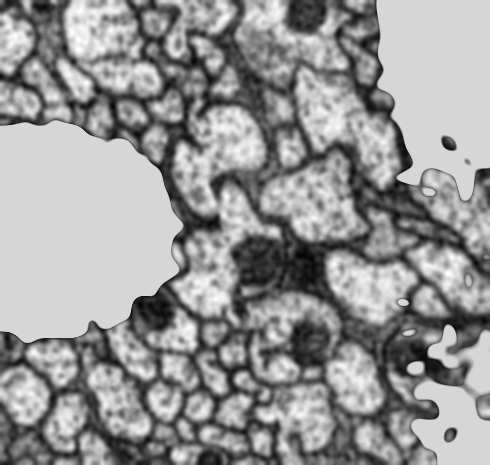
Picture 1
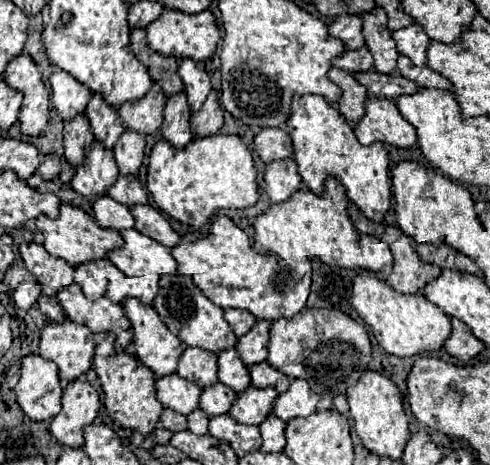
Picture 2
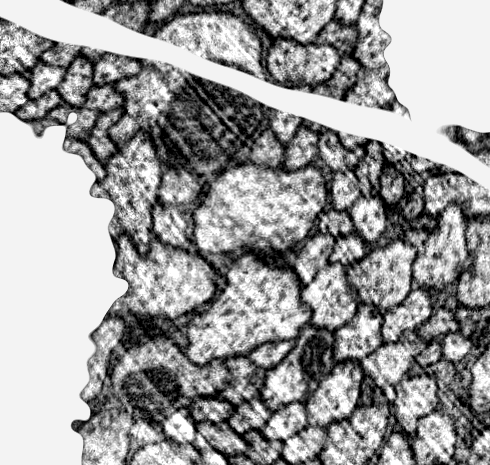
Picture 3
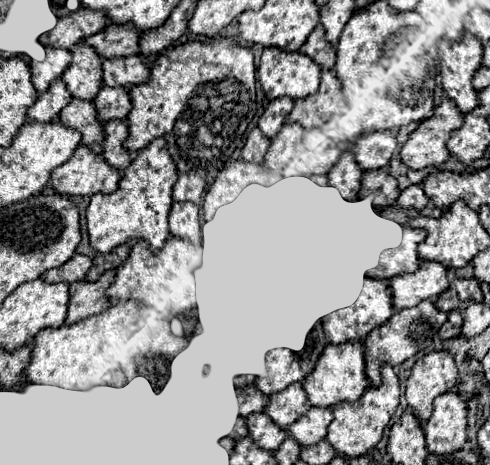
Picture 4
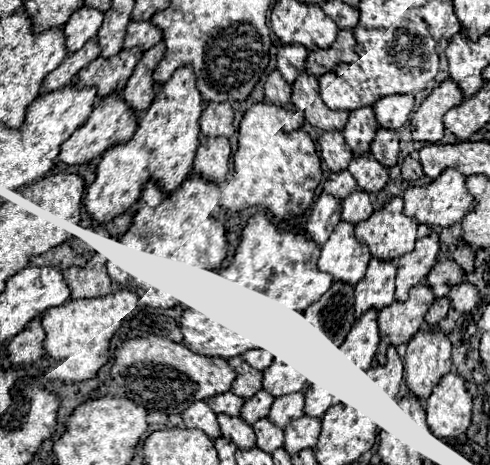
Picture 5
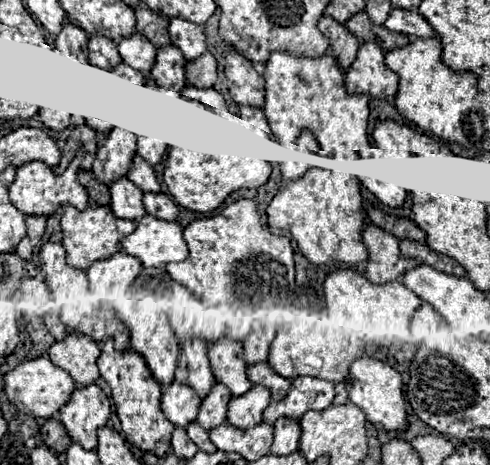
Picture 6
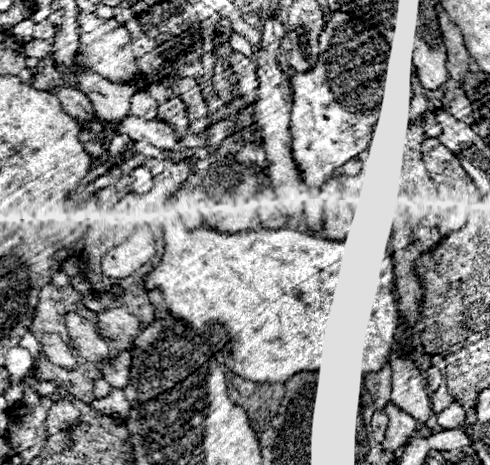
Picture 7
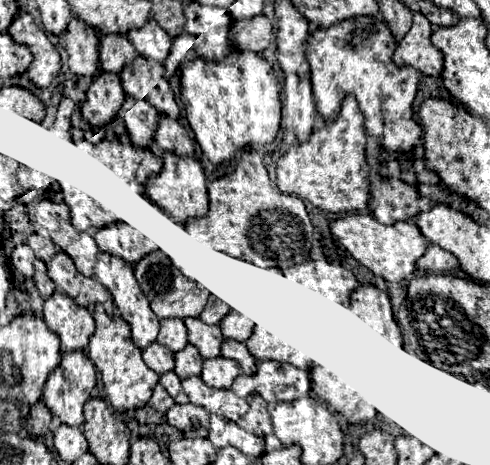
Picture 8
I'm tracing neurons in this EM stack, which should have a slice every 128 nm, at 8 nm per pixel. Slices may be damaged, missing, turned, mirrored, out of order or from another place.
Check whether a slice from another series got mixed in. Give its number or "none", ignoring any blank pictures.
7

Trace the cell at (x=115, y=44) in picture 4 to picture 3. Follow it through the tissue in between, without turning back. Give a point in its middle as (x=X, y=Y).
(x=117, y=15)

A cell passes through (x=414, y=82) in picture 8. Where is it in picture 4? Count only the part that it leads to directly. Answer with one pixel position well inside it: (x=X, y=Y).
(x=139, y=210)

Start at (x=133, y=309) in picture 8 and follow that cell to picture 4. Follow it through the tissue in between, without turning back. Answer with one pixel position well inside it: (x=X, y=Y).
(x=341, y=374)

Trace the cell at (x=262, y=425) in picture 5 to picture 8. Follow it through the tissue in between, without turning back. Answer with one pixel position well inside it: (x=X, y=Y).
(x=188, y=364)

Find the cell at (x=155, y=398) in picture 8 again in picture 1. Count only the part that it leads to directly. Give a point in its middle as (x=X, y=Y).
(x=165, y=434)

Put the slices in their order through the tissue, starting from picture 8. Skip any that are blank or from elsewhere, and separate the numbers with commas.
8, 6, 1, 2, 5, 3, 4

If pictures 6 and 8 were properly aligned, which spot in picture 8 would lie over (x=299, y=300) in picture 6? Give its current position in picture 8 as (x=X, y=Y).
(x=321, y=246)

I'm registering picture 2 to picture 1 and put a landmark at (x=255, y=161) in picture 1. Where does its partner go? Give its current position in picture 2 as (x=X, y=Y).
(x=239, y=185)

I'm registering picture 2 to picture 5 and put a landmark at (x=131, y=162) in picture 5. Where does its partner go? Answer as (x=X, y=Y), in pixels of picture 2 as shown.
(x=360, y=178)

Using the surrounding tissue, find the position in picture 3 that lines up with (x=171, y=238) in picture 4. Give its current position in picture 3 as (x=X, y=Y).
(x=150, y=257)

